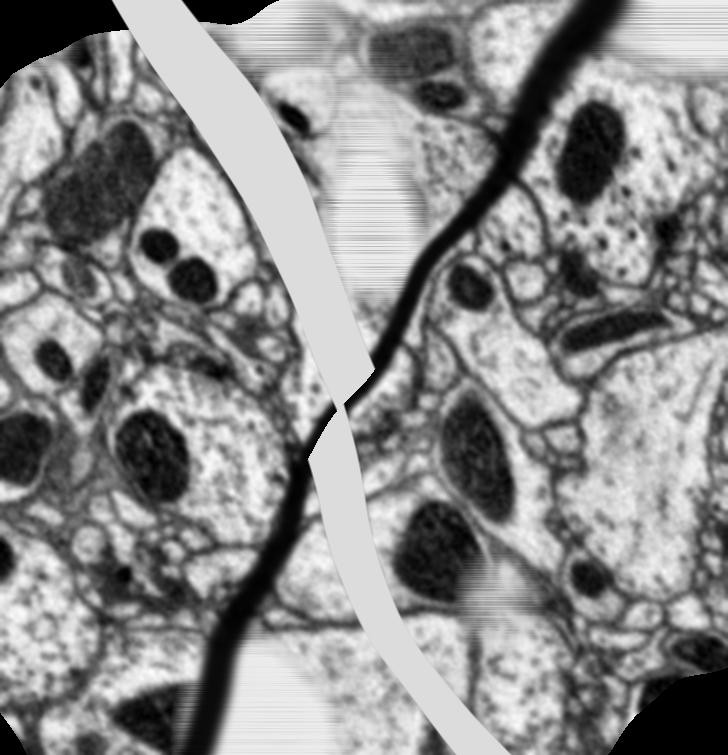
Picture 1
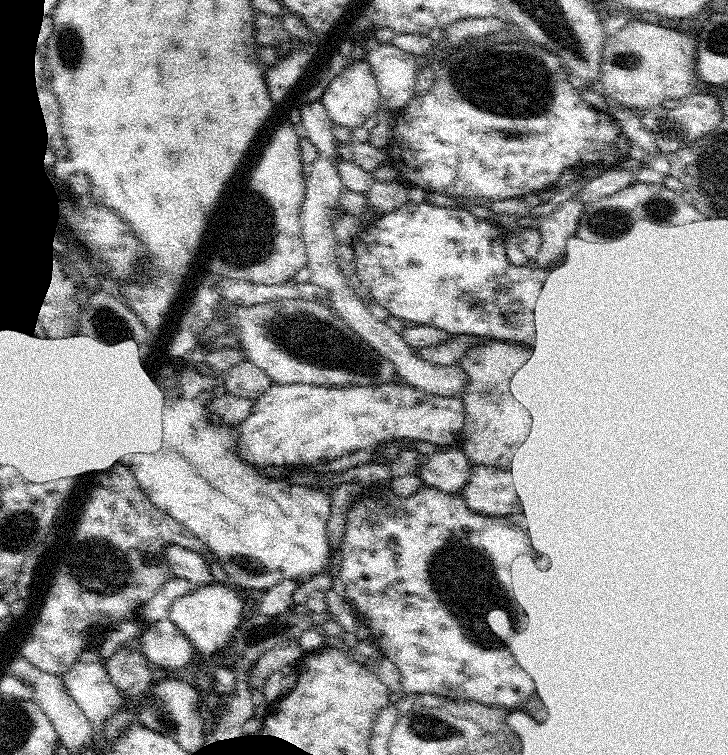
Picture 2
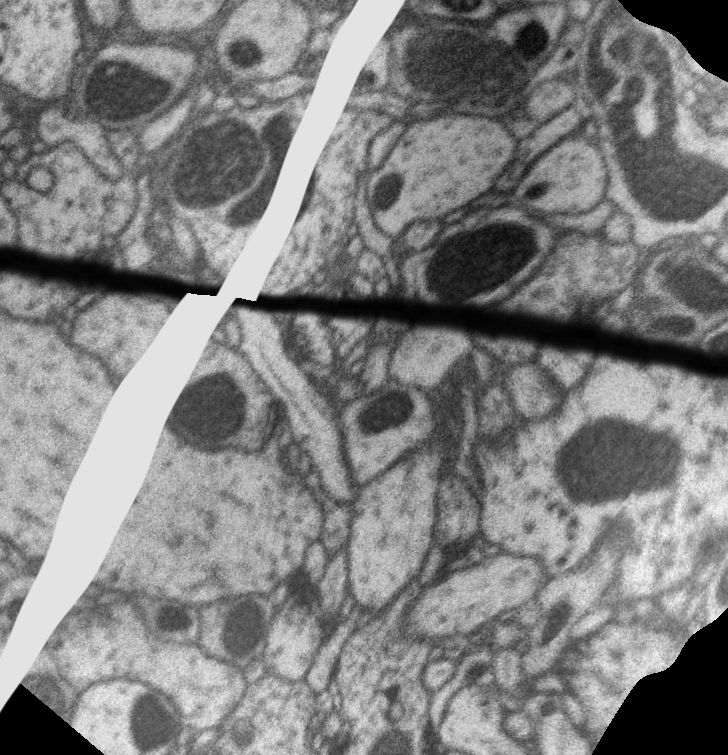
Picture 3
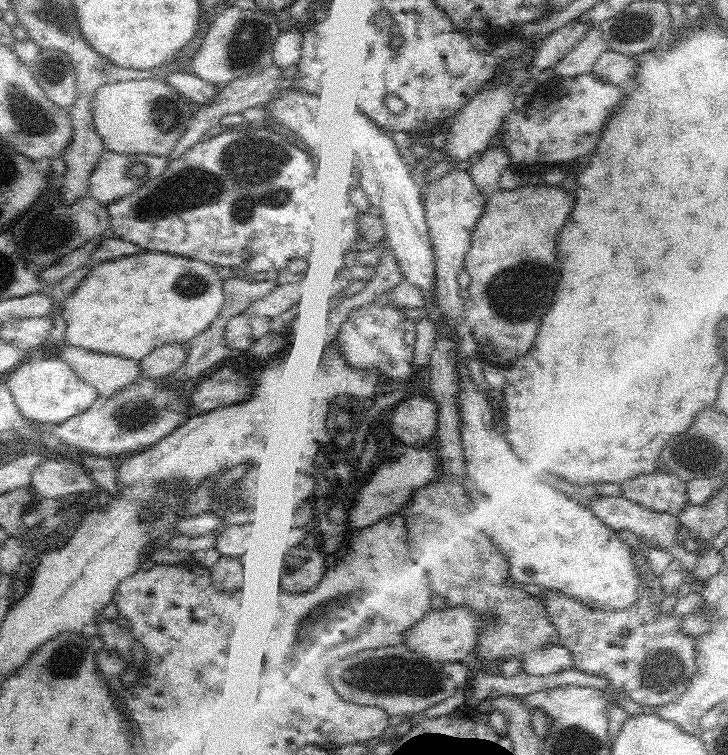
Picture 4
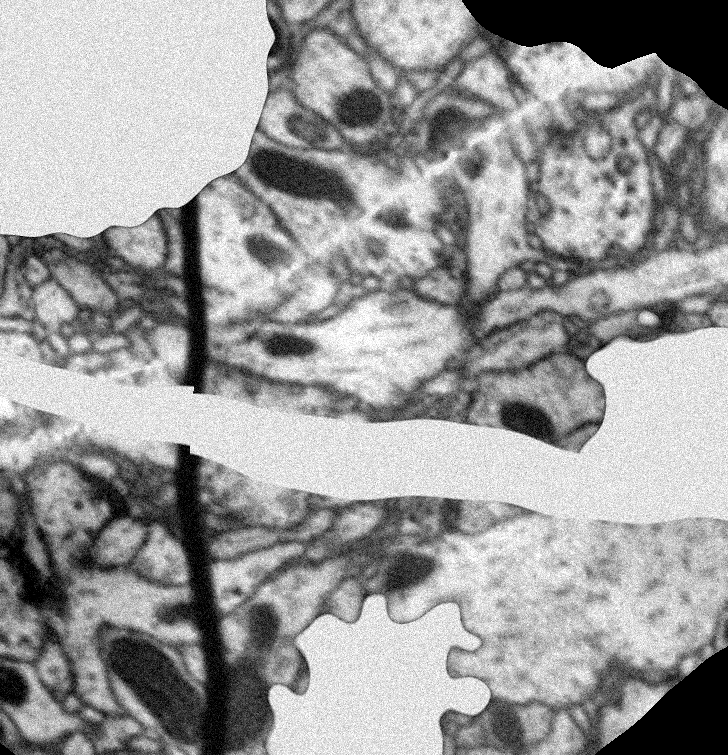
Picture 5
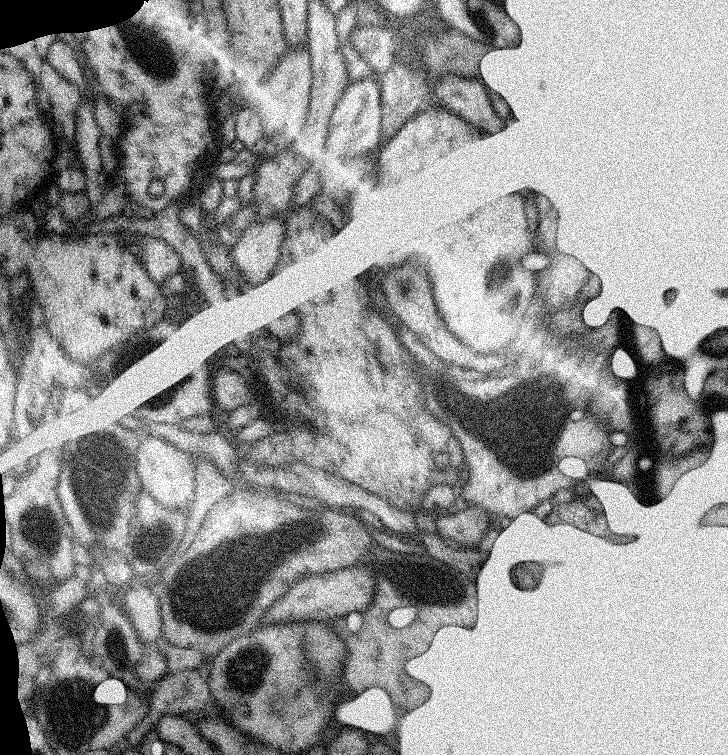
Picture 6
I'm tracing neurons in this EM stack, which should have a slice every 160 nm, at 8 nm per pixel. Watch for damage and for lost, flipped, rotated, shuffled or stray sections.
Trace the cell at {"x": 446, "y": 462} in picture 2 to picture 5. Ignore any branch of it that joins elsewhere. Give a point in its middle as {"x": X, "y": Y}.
{"x": 164, "y": 559}

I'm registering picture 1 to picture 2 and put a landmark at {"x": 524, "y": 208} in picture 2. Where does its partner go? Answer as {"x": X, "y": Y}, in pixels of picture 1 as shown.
{"x": 249, "y": 371}

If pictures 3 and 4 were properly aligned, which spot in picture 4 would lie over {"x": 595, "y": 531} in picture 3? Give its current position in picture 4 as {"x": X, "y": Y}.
{"x": 372, "y": 656}

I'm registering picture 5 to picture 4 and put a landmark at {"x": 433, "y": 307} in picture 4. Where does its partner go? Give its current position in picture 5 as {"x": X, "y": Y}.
{"x": 436, "y": 382}

